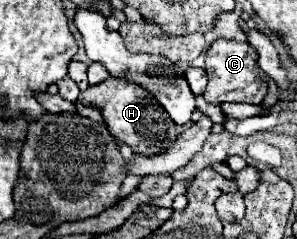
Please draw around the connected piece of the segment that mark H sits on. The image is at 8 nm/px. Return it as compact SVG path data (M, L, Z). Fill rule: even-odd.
M108 78L102 84L88 88L88 106L98 106L104 112L104 122L112 136L120 142L126 142L132 152L142 156L154 156L168 150L176 140L176 124L172 118L160 108L160 102L152 98L150 92L144 92L138 84L130 80Z

